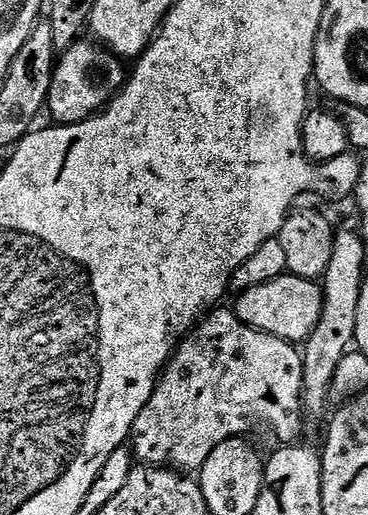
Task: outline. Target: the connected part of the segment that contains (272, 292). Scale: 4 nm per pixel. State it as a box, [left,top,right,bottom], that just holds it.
[234,274,323,346]

